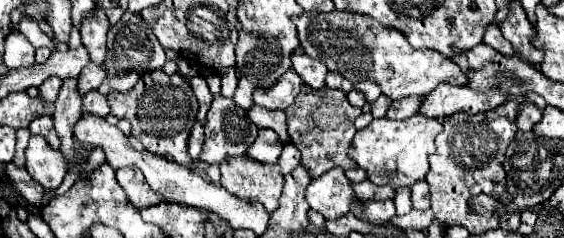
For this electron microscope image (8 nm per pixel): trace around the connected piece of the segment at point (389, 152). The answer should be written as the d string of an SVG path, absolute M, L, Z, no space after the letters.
M414 115L404 121L386 119L386 127L364 127L356 131L348 155L356 161L374 185L388 185L394 191L412 187L428 173L428 155L434 153L434 137L442 131L442 123L424 115Z

